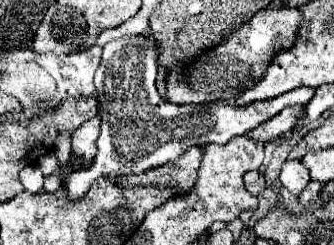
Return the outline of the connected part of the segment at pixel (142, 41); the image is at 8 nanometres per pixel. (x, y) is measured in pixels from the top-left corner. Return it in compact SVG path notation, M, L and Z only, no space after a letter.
M150 35L122 37L122 39L116 39L116 41L108 43L108 45L104 45L104 51L102 51L102 57L100 57L100 67L96 69L96 77L94 77L94 85L96 85L96 91L98 91L98 113L102 117L102 133L100 133L100 139L98 139L98 157L94 159L94 165L88 171L78 173L78 171L64 169L62 183L68 187L70 199L84 197L86 191L90 189L90 185L100 175L118 177L118 175L142 173L142 171L148 171L148 169L154 169L154 167L160 167L160 165L164 165L168 161L178 159L192 145L198 145L198 147L208 145L208 143L224 145L232 137L246 135L248 131L252 131L260 123L272 119L284 107L308 103L314 97L314 91L316 91L312 87L300 87L300 89L288 91L286 95L280 95L278 99L268 99L266 103L250 103L246 107L218 105L218 101L204 103L204 105L170 105L170 103L164 103L162 97L156 91L158 55L160 55L158 45L156 45L156 41L152 41Z

